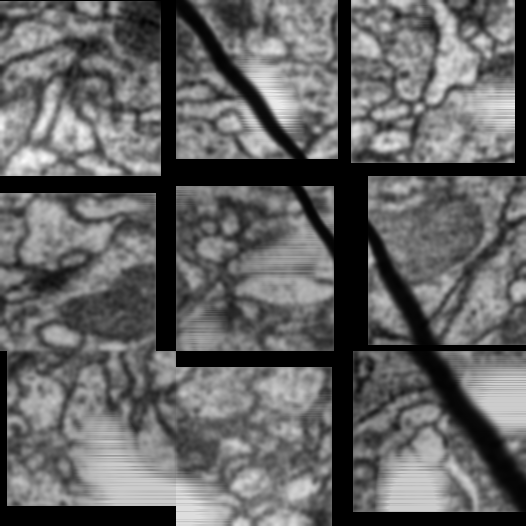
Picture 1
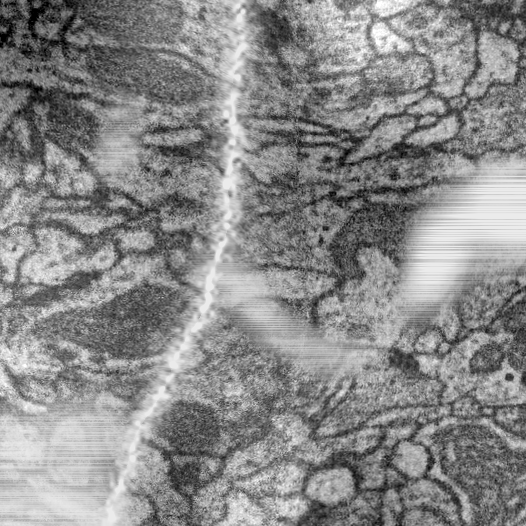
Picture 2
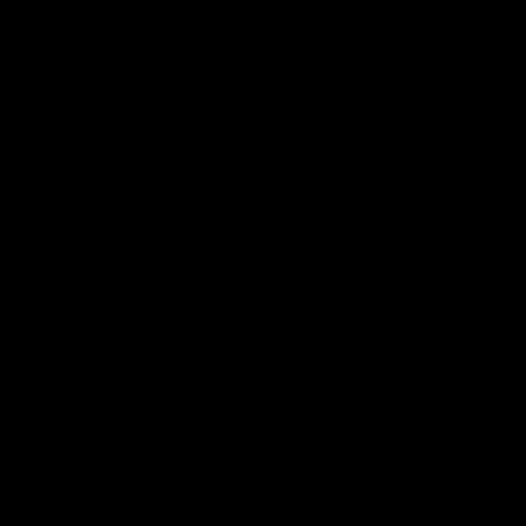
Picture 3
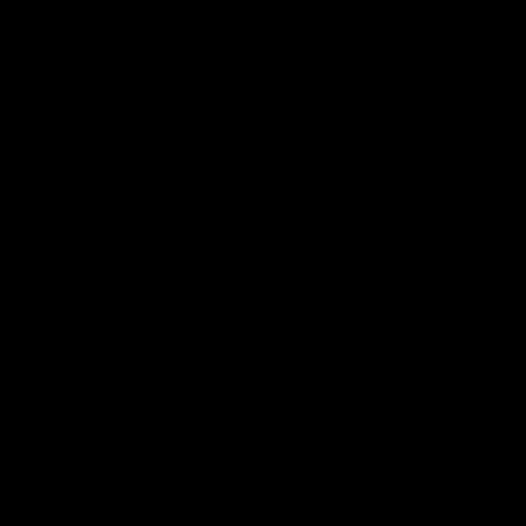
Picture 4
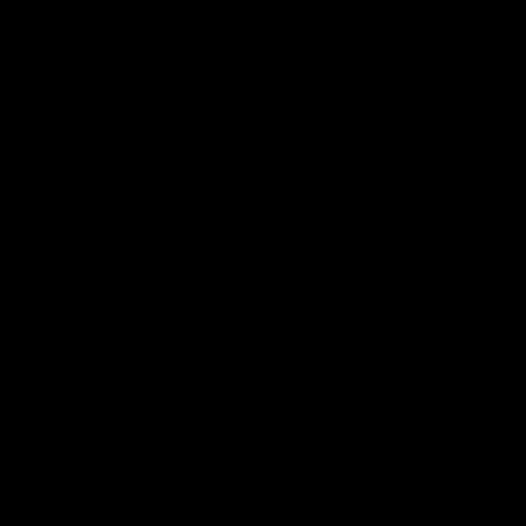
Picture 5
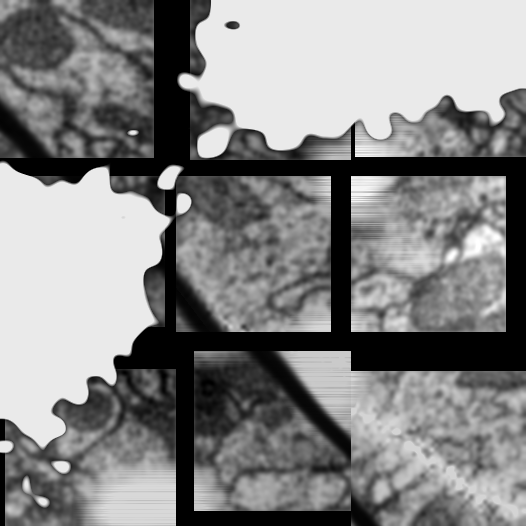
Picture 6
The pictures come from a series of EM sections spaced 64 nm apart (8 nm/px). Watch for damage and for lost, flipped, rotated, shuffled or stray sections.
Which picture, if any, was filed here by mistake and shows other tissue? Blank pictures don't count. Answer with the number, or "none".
none

